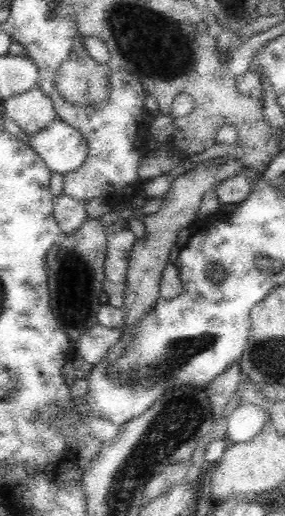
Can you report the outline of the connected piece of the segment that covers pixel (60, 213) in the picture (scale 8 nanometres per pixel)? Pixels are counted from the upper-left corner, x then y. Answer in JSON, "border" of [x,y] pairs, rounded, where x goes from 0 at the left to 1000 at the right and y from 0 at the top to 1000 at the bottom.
{"border":[[[221,372],[193,380],[186,384],[186,415],[207,434],[207,446],[232,455],[270,448],[309,422],[298,395],[302,391],[291,388],[253,384]]]}

